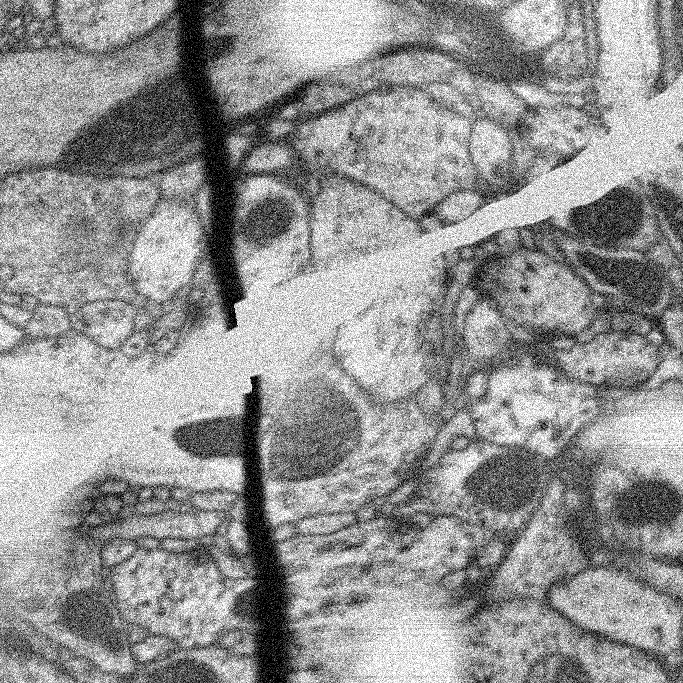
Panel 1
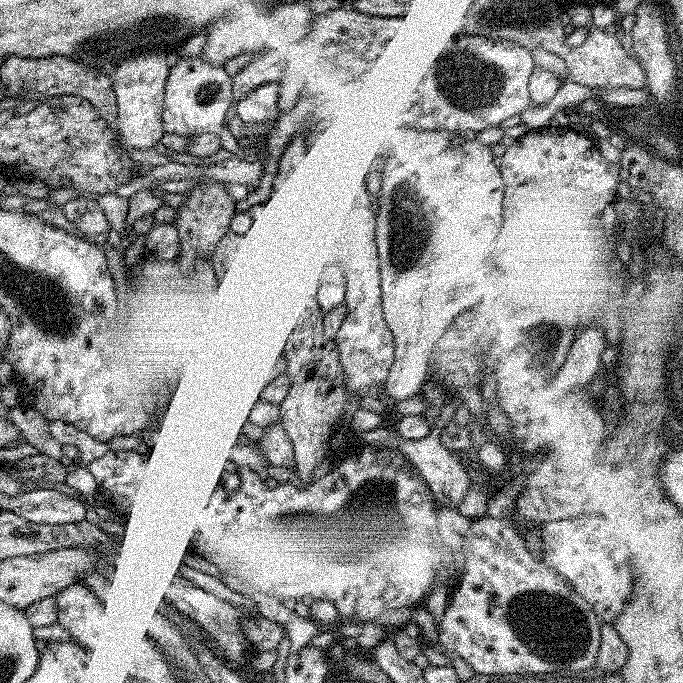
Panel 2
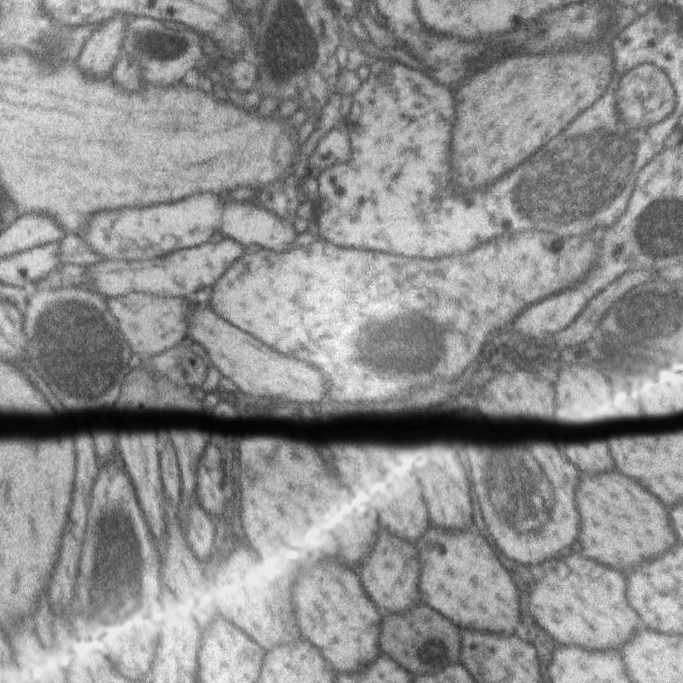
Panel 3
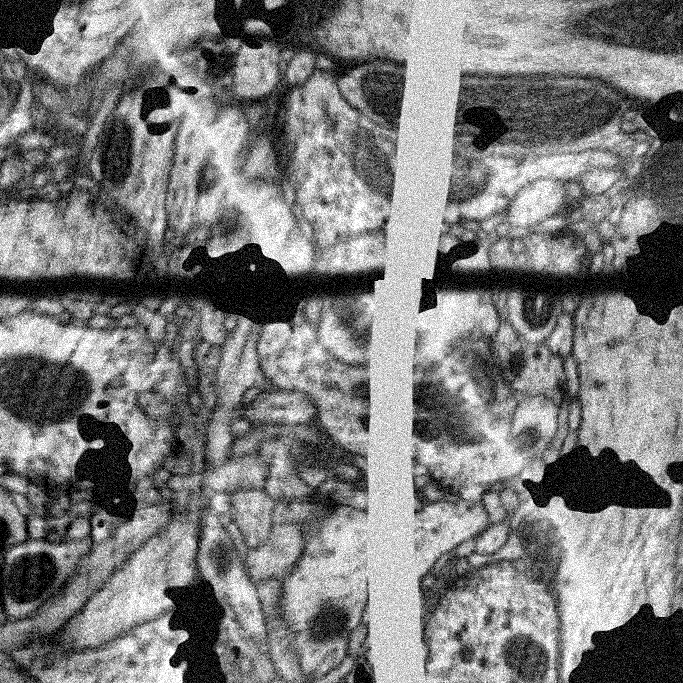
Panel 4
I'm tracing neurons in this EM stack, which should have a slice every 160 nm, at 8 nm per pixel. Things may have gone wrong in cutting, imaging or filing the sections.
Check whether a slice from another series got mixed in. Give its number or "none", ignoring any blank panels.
3

